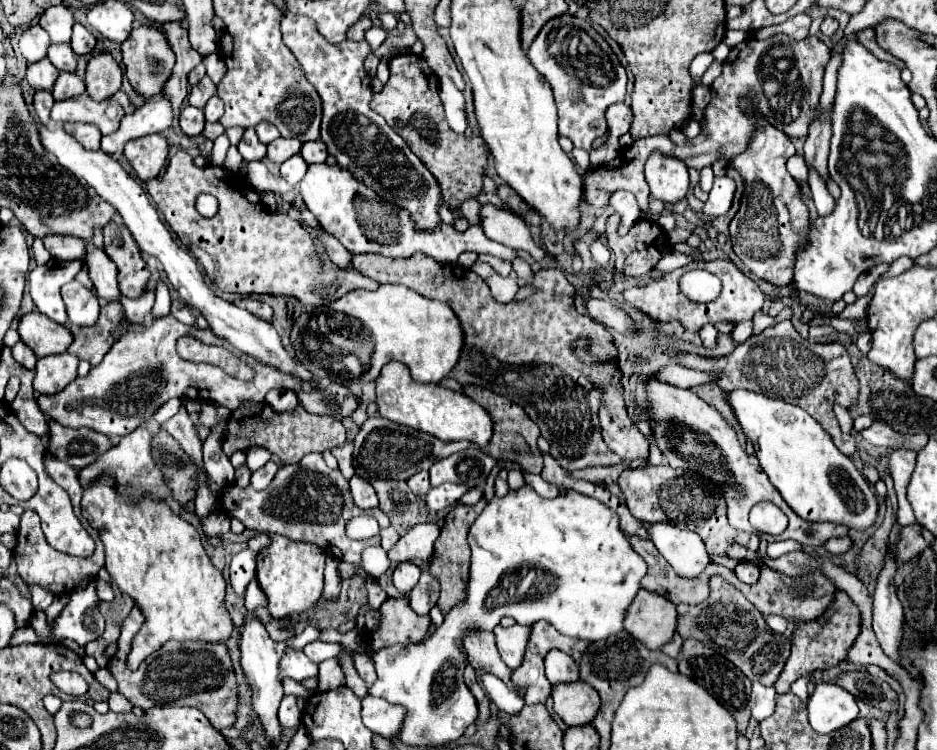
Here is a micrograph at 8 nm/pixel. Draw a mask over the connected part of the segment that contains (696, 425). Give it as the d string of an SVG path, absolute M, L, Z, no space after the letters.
M651 380L649 384L649 400L651 408L649 414L657 422L655 428L655 444L661 448L663 456L667 458L671 468L687 468L687 470L701 470L705 478L719 484L719 488L725 492L727 500L727 518L729 524L737 530L751 532L749 524L749 510L755 502L771 500L773 504L781 506L781 510L789 518L789 526L781 536L769 536L769 542L775 540L797 540L805 550L817 550L825 544L825 540L833 536L847 536L847 528L839 524L813 524L807 520L801 520L787 502L779 496L777 488L769 482L767 474L763 472L759 460L755 454L747 454L745 448L741 448L737 430L705 400L701 400L693 390L683 390L659 380Z

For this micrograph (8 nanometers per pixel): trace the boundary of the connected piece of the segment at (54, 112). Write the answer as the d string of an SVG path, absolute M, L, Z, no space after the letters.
M87 94L55 102L51 108L51 118L55 122L91 122L101 128L101 134L115 132L123 114L123 108L115 100L95 102Z

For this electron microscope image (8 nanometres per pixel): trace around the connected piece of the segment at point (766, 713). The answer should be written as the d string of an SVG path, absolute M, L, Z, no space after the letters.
M759 682L753 684L753 692L751 692L751 714L757 722L769 718L775 712L775 698L777 692L773 686L763 686Z

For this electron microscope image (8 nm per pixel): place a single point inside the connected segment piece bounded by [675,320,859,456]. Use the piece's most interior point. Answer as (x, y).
(779, 363)

